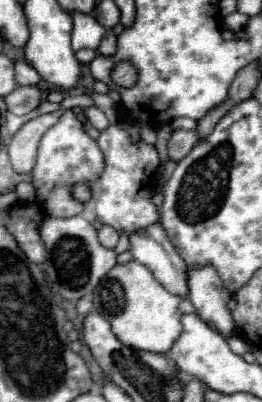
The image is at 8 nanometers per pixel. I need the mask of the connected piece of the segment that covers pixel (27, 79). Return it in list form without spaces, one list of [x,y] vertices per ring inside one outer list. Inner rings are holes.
[[[16,62],[16,82],[18,86],[38,86],[42,78],[28,62]]]

